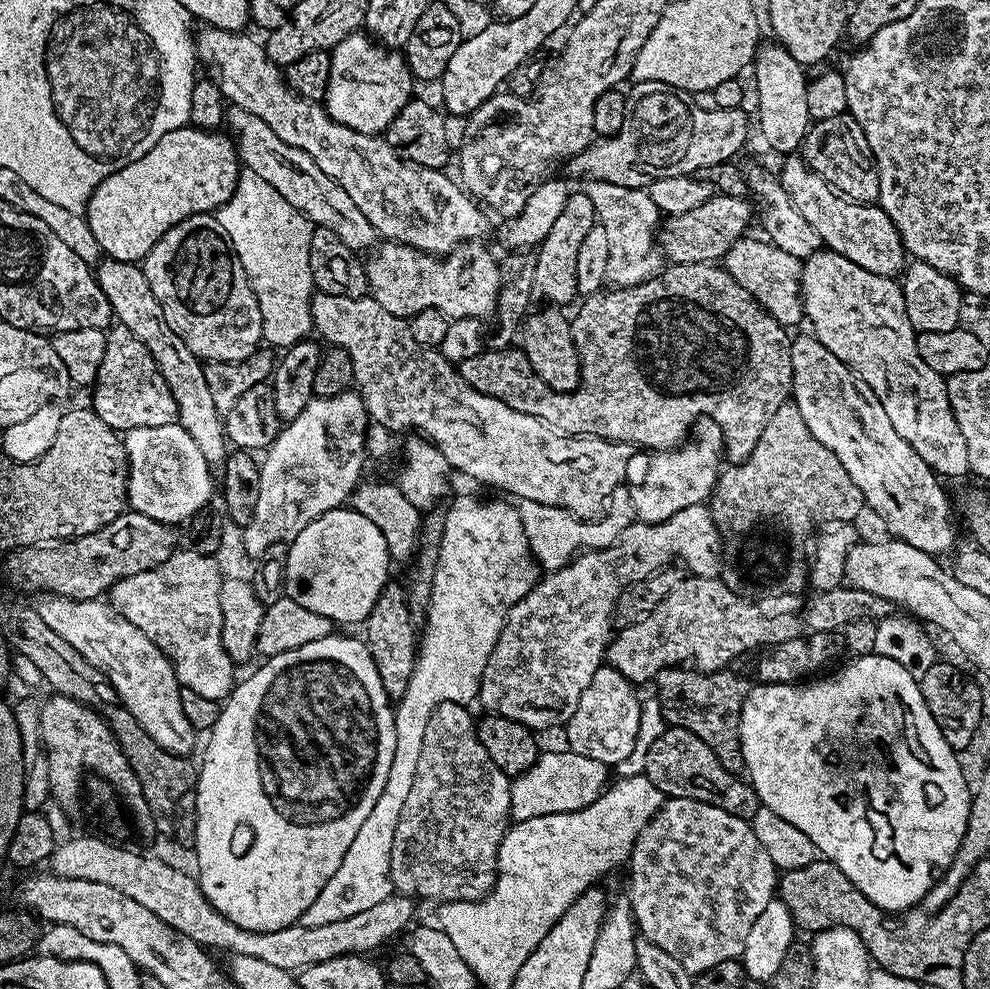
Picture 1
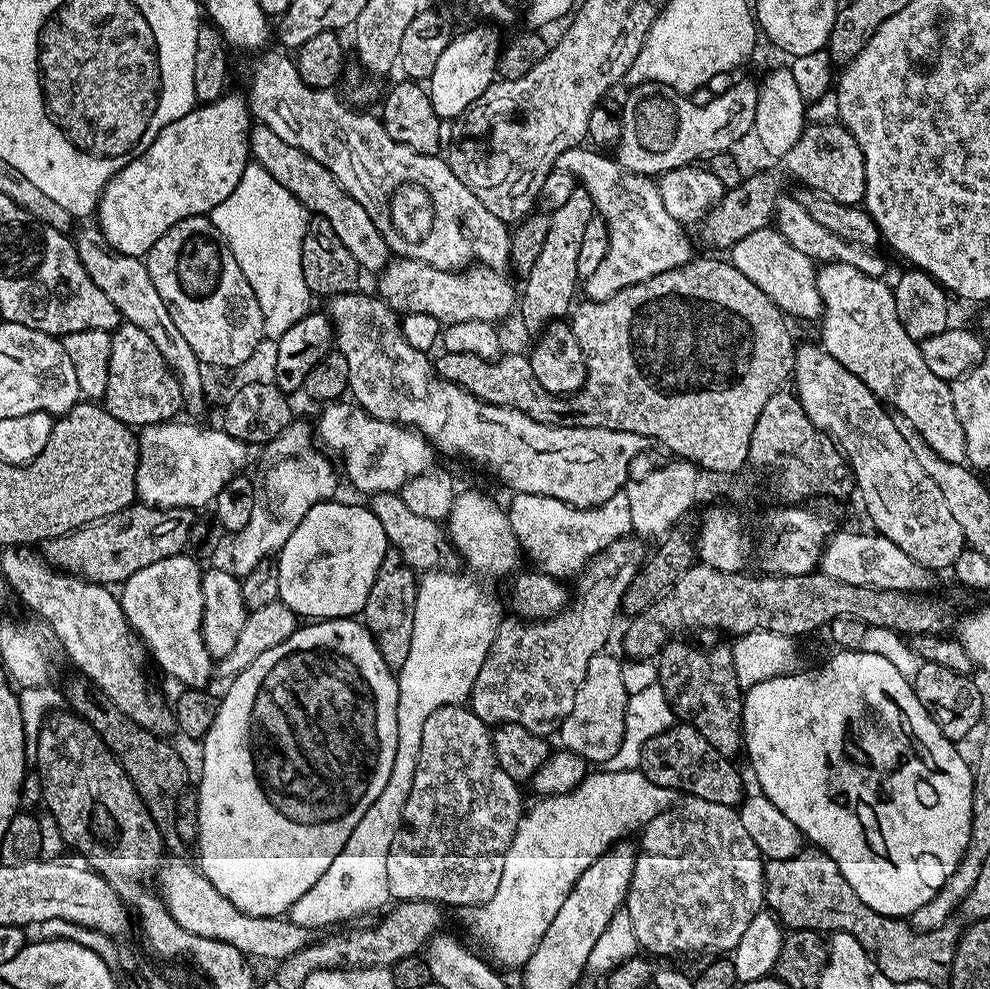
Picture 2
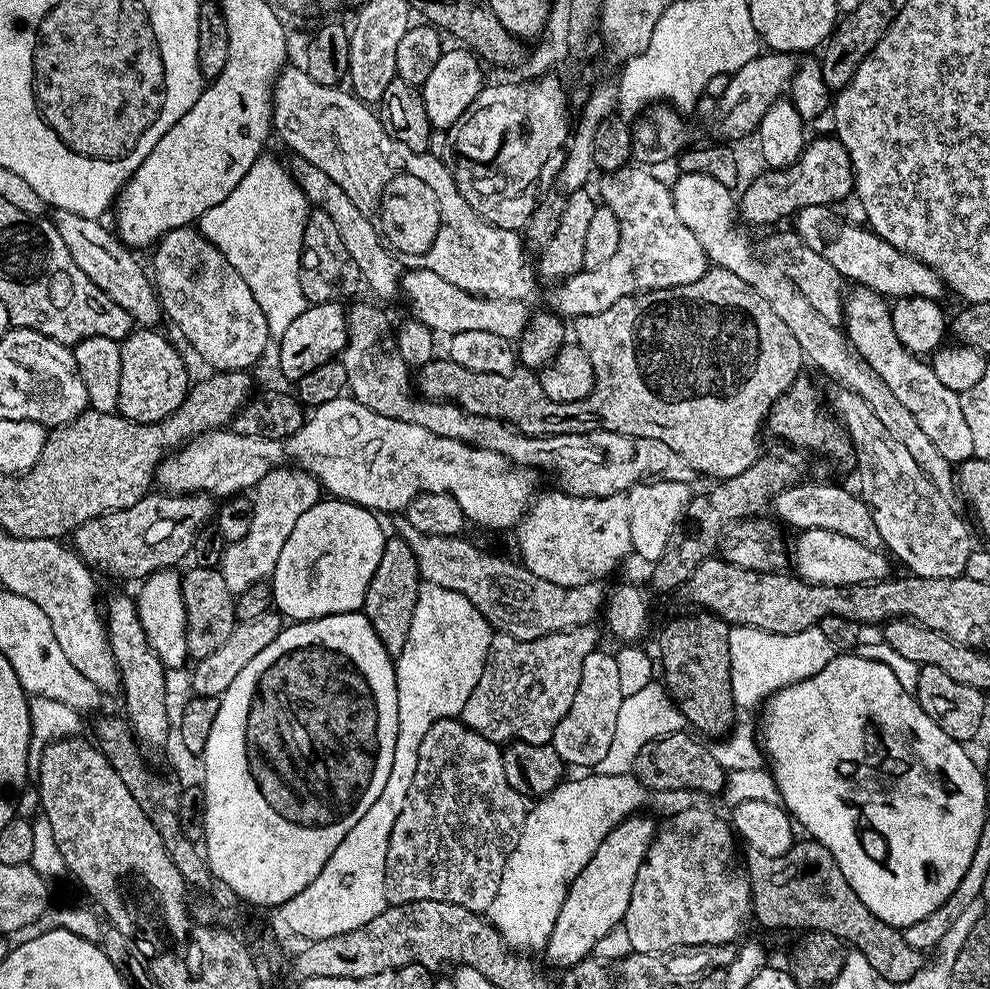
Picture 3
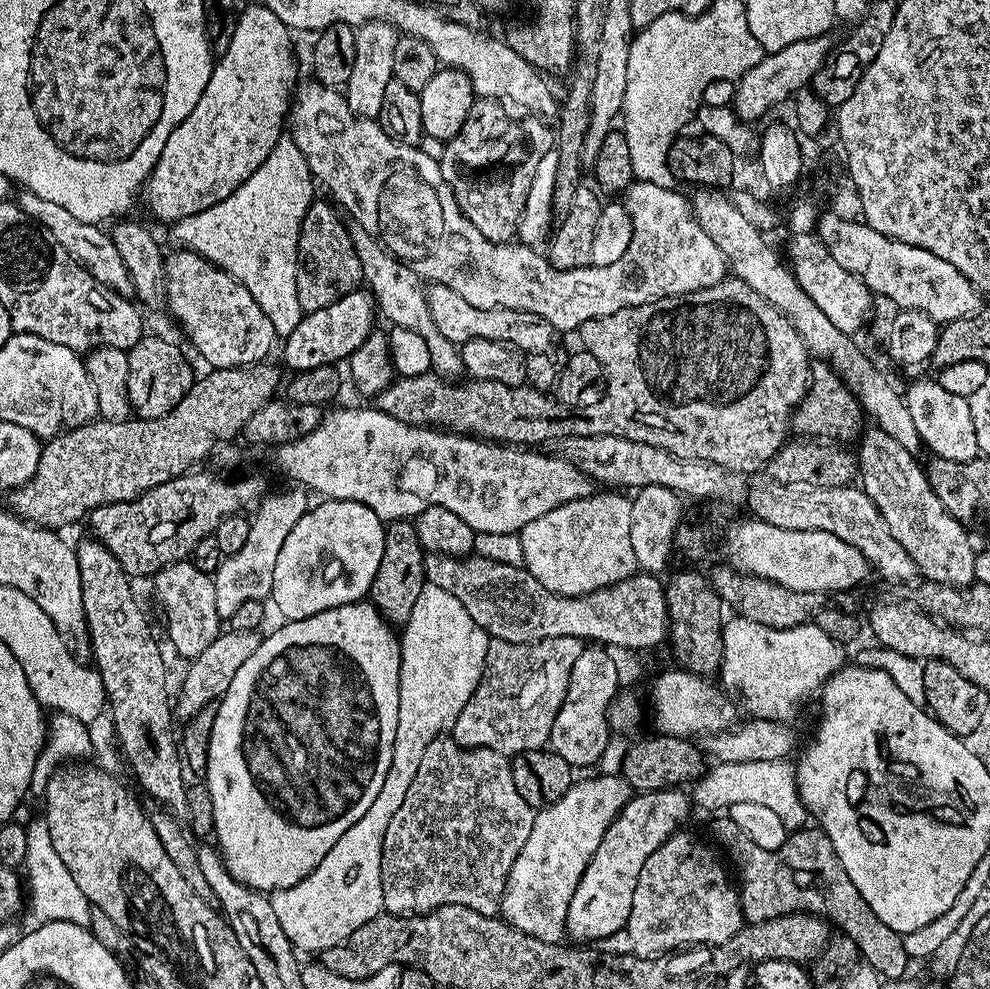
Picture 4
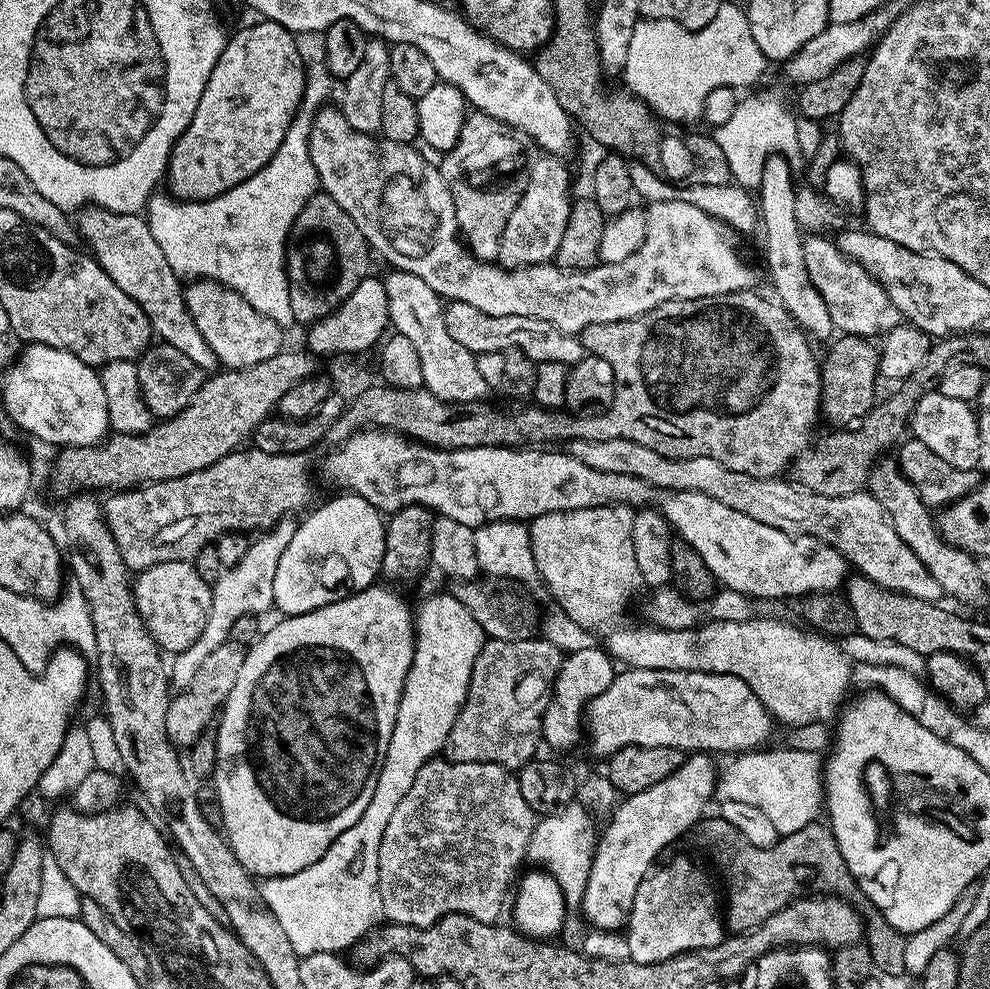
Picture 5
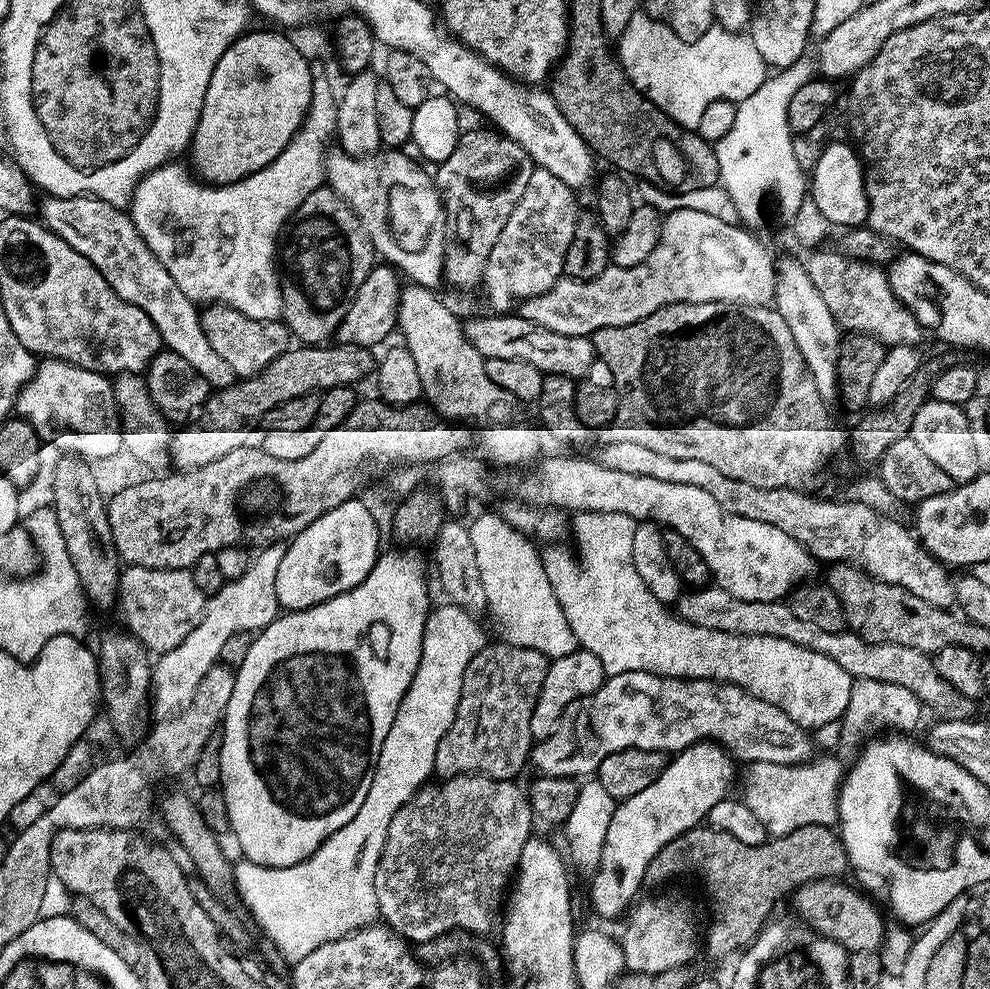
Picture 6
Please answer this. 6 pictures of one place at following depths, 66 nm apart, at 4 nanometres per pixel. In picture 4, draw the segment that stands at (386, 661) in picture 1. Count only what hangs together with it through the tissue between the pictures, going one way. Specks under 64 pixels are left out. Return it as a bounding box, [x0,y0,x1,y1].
[370,519,426,626]

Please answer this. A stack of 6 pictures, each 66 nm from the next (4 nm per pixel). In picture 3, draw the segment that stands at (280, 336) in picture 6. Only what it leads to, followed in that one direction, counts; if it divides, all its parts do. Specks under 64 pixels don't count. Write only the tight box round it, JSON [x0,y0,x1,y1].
[150,226,270,372]

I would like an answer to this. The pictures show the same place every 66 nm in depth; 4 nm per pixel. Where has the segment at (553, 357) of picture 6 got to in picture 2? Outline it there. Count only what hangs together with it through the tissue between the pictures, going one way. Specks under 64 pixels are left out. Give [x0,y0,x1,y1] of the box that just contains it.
[378,256,518,325]

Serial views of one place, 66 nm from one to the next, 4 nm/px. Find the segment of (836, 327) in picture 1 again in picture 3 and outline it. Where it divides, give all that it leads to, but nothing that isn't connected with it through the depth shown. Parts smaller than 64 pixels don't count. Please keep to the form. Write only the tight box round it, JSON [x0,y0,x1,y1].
[843,286,974,466]

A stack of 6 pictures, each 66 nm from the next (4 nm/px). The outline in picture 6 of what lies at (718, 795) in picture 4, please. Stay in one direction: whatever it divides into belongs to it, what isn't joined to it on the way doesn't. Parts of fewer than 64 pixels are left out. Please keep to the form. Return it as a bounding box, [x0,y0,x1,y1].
[740,754,846,837]

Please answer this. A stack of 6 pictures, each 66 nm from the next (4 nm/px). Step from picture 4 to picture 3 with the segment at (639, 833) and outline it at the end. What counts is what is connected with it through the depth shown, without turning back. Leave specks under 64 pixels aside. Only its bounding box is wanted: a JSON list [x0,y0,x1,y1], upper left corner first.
[546,815,658,970]

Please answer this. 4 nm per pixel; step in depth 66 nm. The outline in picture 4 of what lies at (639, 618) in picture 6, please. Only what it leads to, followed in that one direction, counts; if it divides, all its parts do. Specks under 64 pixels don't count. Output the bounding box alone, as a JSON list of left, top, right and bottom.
[518,490,848,722]

